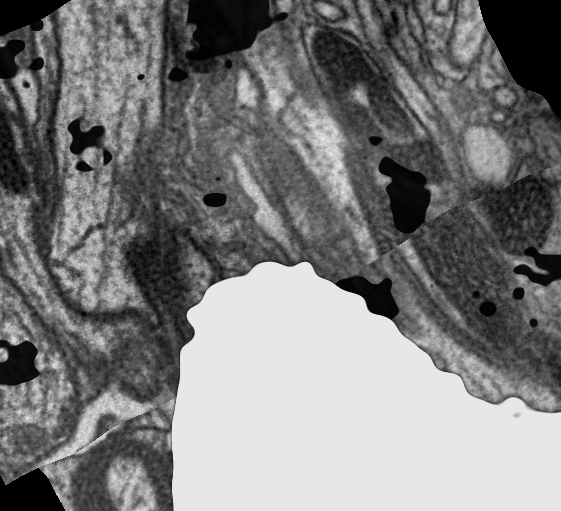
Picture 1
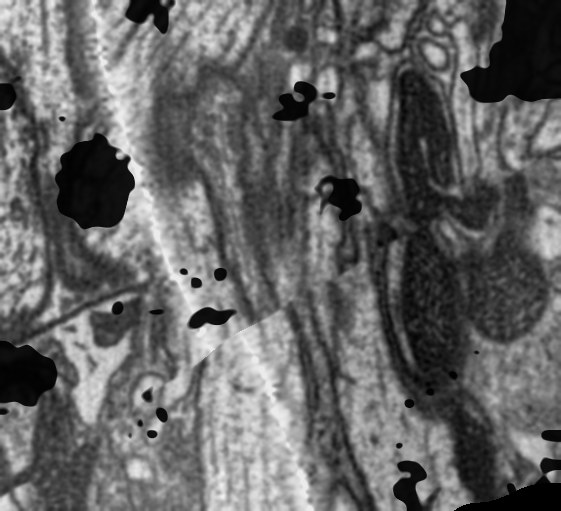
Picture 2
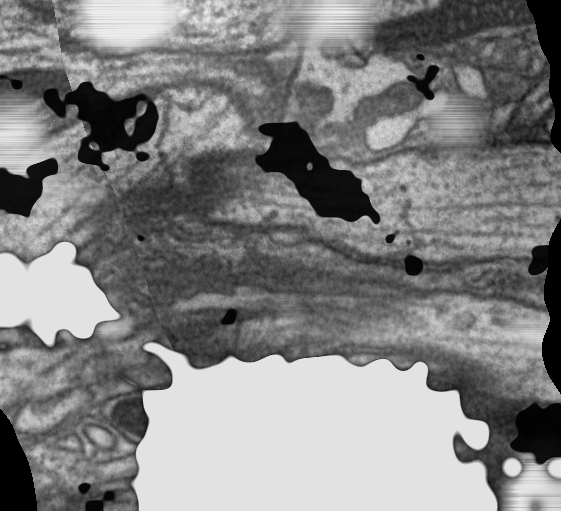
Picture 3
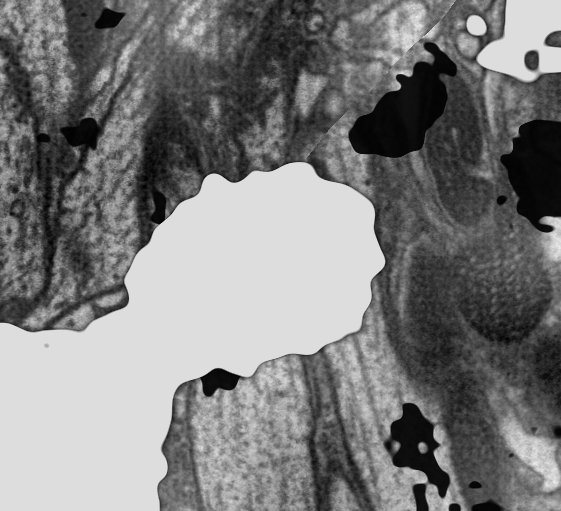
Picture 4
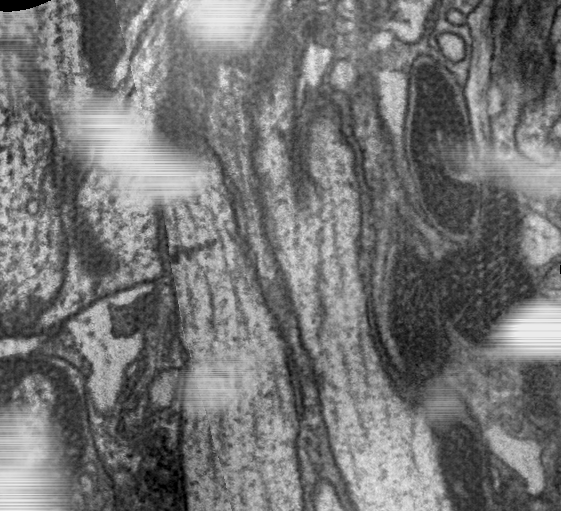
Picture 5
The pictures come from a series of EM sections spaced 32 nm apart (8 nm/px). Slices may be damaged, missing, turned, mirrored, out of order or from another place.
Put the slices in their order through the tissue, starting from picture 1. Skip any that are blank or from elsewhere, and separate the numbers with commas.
1, 3, 2, 5, 4

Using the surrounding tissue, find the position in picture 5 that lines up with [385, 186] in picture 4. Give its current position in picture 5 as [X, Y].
[370, 189]

